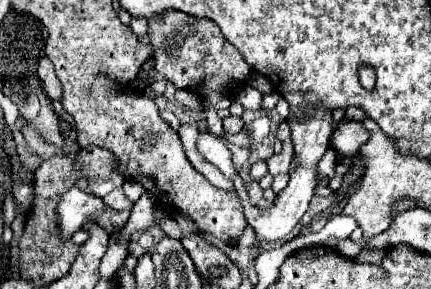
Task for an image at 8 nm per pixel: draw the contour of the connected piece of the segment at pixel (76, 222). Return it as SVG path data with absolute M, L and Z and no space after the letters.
M71 188L57 204L57 236L67 242L87 220L97 220L105 202L93 194Z

